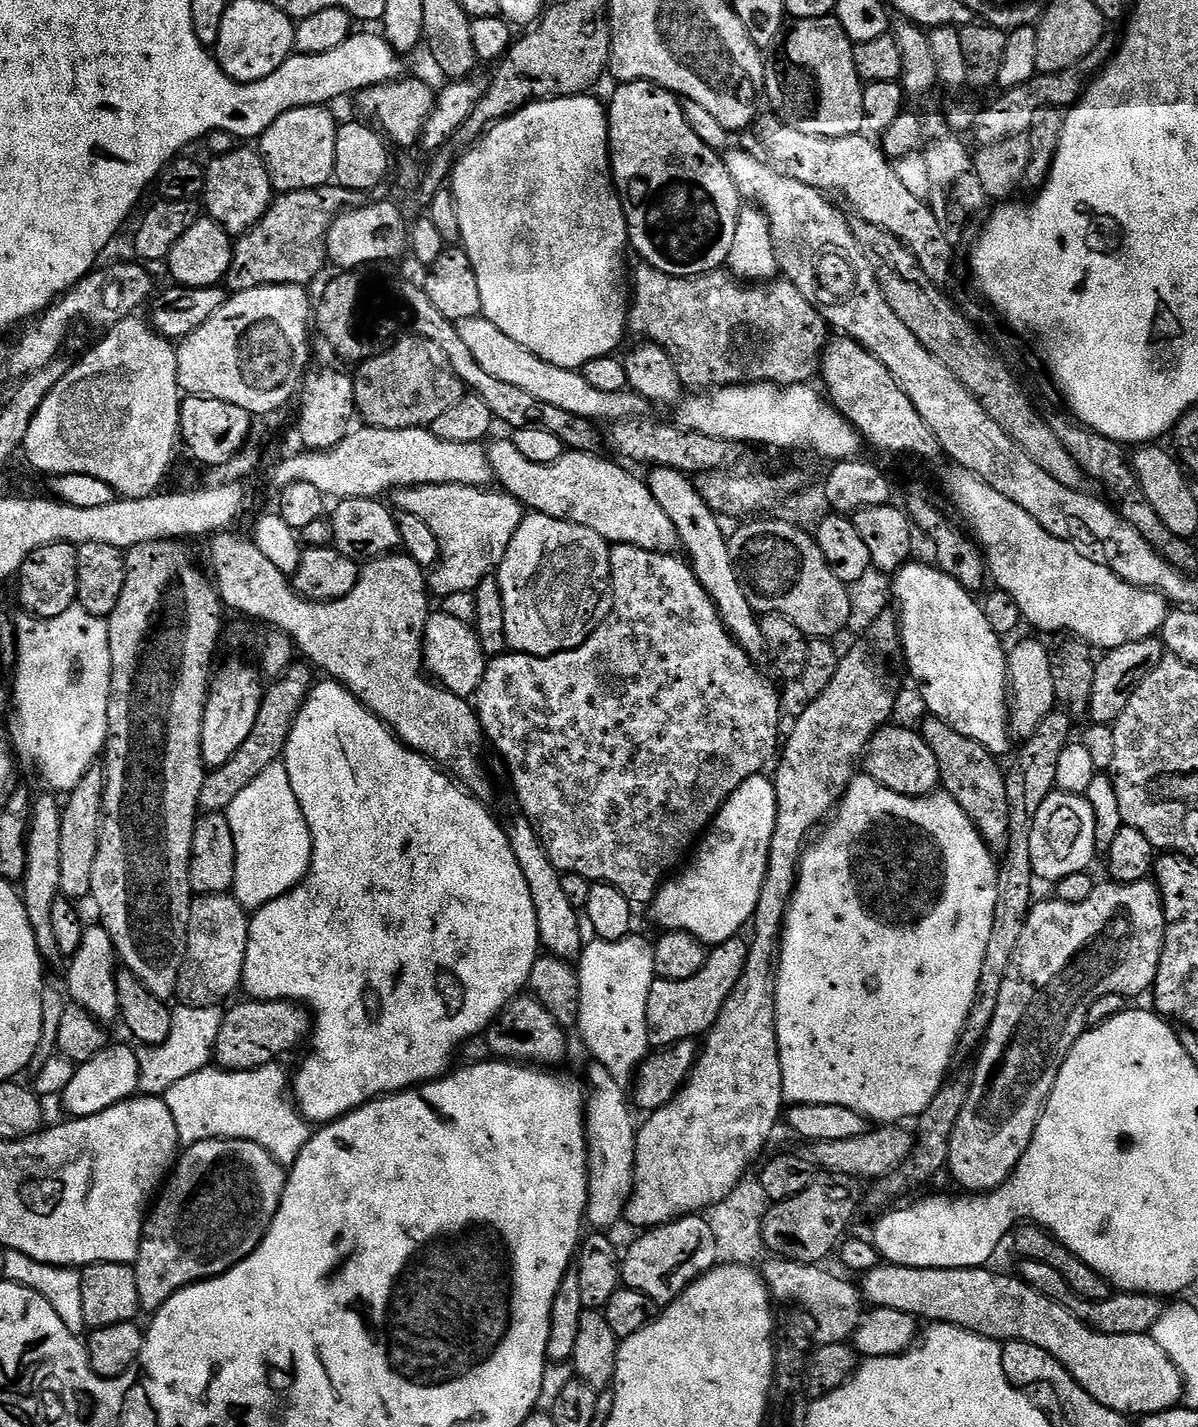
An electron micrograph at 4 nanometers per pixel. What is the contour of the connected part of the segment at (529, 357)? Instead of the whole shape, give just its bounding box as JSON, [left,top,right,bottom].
[458,315,650,422]

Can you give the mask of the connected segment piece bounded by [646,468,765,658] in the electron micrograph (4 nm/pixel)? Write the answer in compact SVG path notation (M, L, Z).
M652 468L649 473L649 476L646 476L646 483L650 494L654 494L654 502L658 502L658 506L662 506L662 510L666 510L670 522L674 522L674 526L678 530L680 545L683 551L688 551L688 556L686 555L687 563L698 578L700 585L706 590L706 594L714 602L714 606L720 615L720 621L724 623L726 630L735 638L743 652L748 653L753 658L763 657L765 649L760 621L754 611L753 601L748 600L746 594L742 594L742 586L738 582L738 574L734 570L734 562L730 558L728 536L726 531L724 532L723 526L720 525L722 523L721 517L713 512L712 508L704 501L697 483L689 473L679 472L673 468Z

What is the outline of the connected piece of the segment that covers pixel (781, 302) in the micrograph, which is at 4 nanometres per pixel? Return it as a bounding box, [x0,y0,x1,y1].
[628,262,830,390]

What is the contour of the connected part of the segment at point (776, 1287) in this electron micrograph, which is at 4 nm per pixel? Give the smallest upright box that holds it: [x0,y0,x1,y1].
[762,1258,866,1345]

